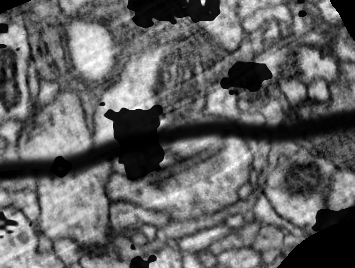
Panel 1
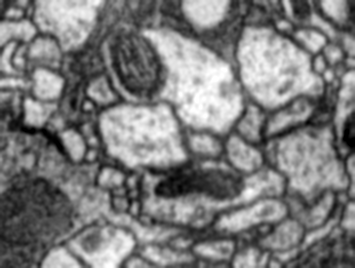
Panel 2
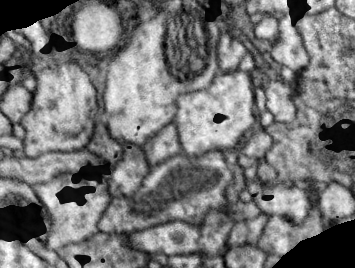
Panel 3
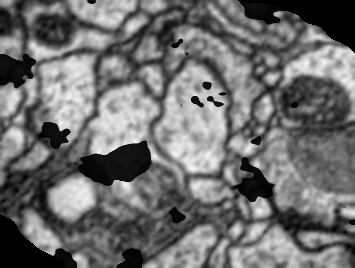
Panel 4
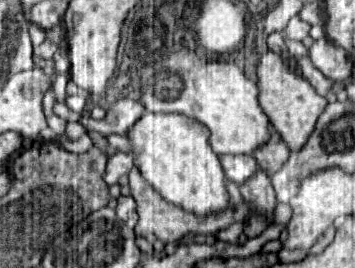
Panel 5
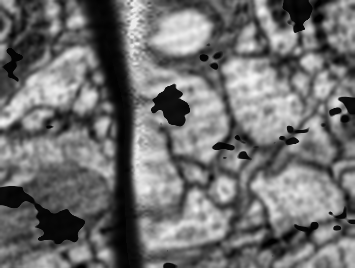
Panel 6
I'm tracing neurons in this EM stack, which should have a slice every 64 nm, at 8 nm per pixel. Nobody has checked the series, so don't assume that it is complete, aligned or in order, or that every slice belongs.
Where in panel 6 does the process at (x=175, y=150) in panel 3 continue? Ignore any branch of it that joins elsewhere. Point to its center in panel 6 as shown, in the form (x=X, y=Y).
(x=195, y=174)

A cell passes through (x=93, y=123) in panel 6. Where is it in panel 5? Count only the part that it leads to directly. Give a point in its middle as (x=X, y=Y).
(x=73, y=131)

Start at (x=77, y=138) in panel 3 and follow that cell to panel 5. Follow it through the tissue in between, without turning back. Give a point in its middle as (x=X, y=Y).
(x=290, y=103)

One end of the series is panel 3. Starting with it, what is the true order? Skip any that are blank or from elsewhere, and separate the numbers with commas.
3, 2, 1, 6, 4, 5

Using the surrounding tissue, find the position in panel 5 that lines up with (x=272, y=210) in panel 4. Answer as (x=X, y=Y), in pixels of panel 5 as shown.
(x=54, y=137)

